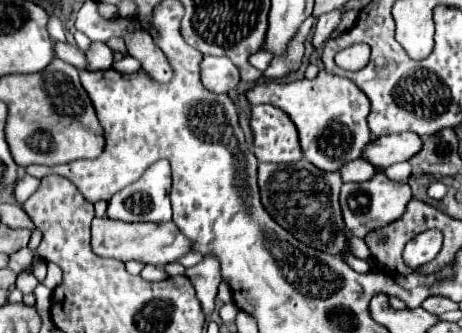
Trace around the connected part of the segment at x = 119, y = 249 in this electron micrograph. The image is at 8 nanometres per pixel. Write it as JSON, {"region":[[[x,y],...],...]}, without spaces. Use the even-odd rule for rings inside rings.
{"region":[[[108,216],[92,220],[92,250],[104,258],[116,258],[122,262],[140,260],[144,264],[166,266],[176,258],[190,252],[188,240],[180,234],[180,230],[168,224],[130,224],[130,222],[116,222]]]}

